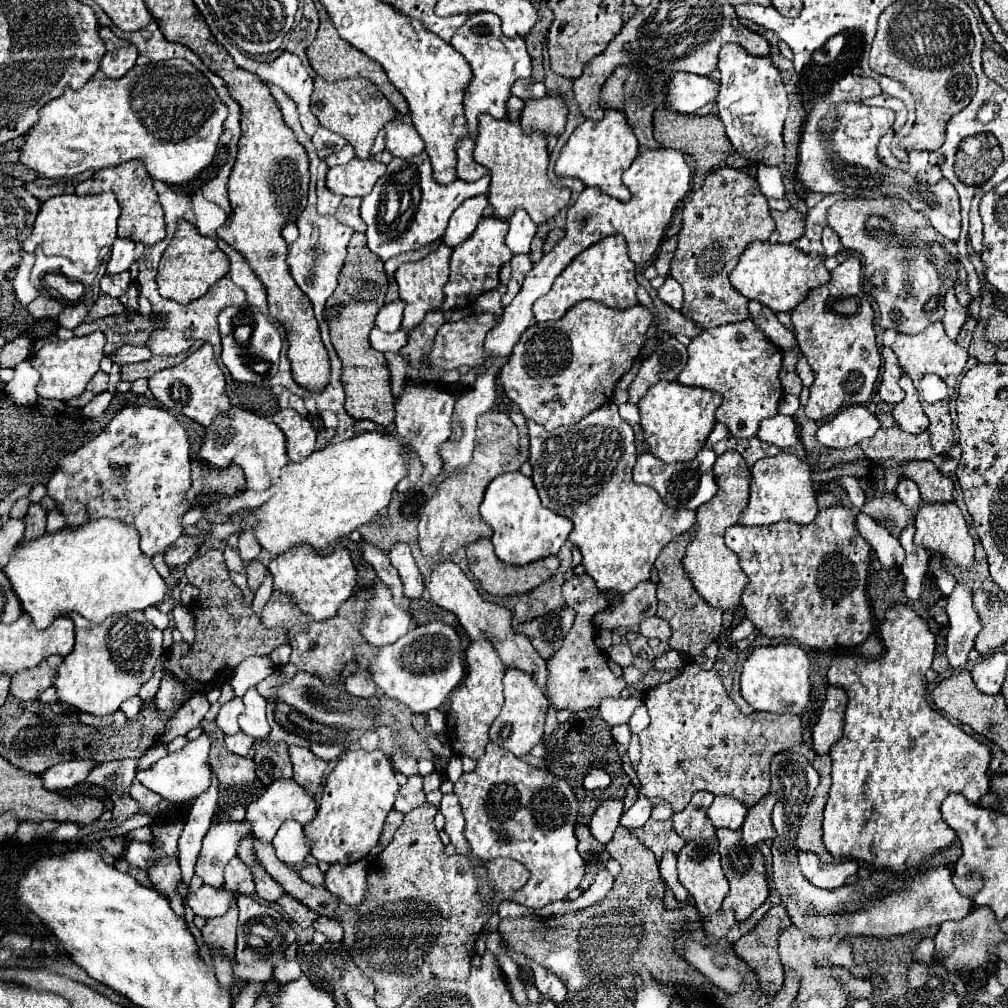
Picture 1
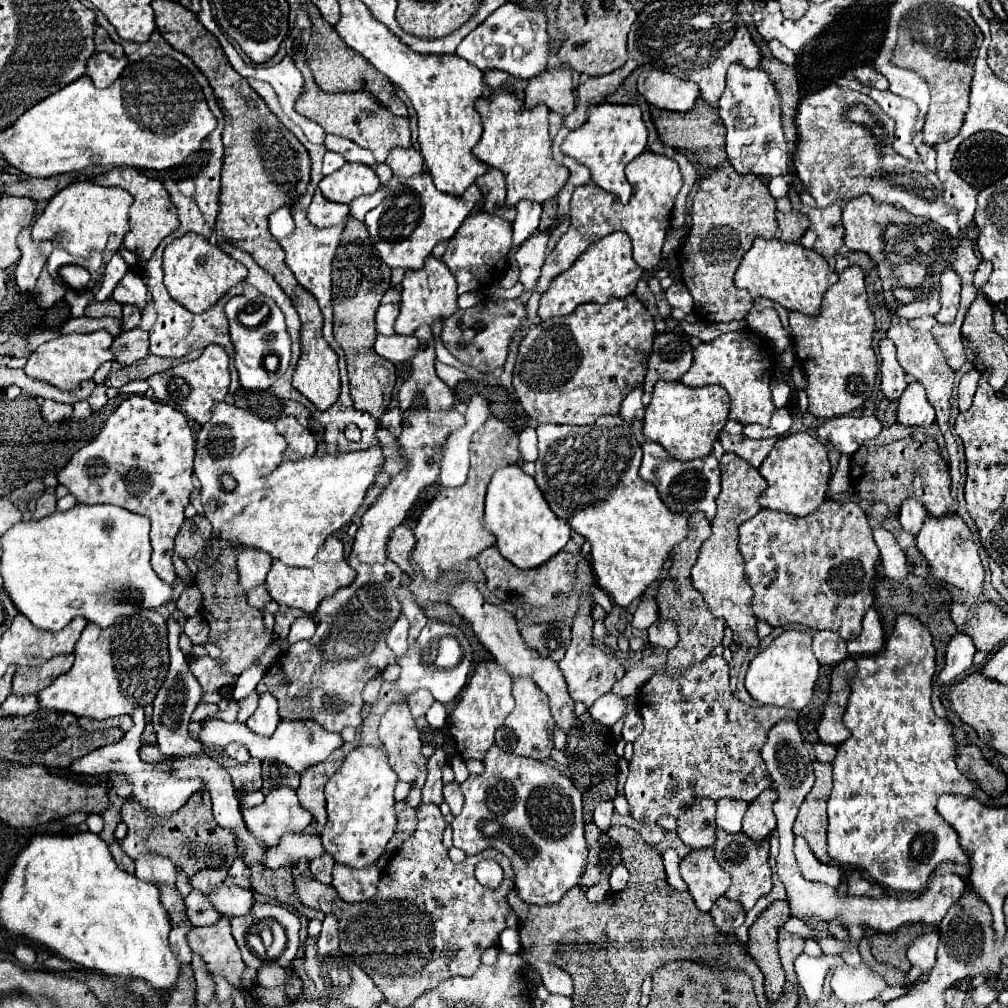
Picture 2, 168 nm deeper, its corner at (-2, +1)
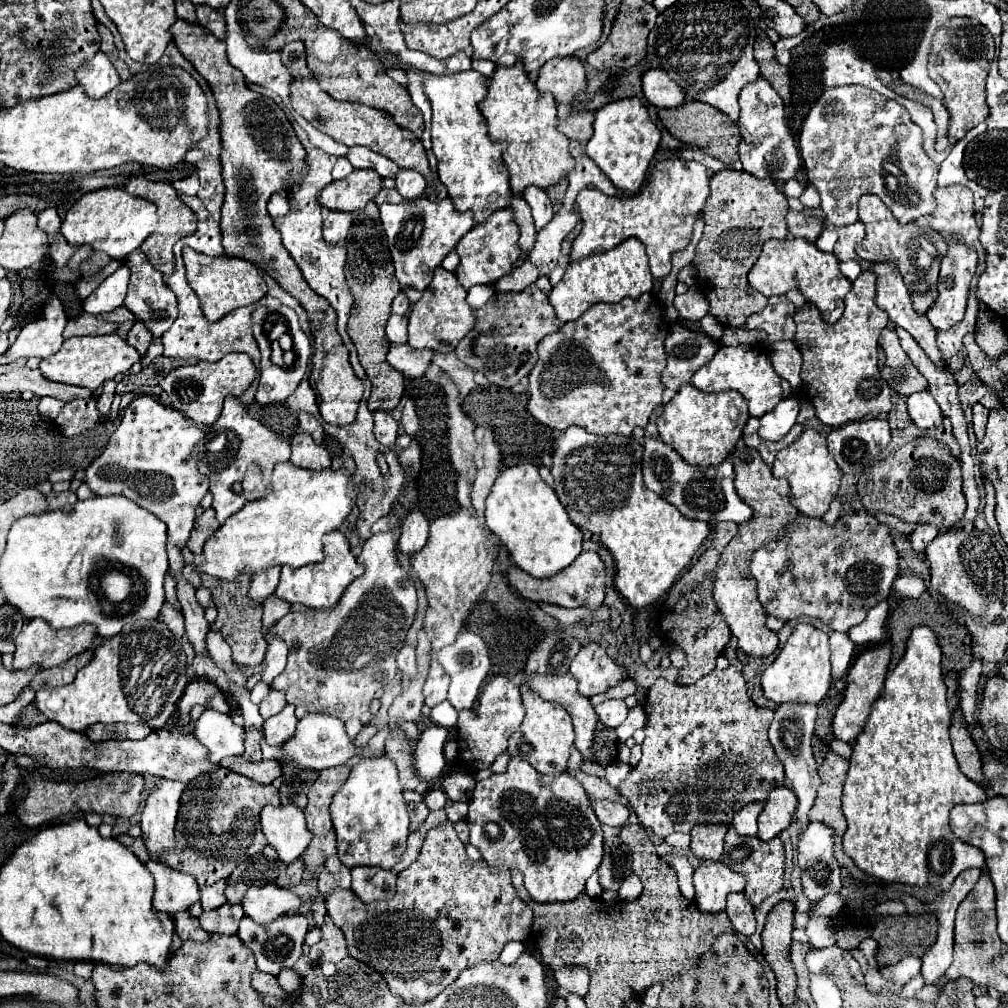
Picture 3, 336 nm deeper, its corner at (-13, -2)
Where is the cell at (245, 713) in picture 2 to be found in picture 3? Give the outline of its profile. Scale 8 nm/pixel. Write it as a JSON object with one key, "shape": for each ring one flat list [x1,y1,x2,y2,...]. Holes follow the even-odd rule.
{"shape":[[271,690,271,692,265,696,265,700,259,704,261,716,263,716,263,718,269,718,269,716,273,716,273,714,279,714,285,704,287,704,287,702,285,702,285,694,283,694,283,692,277,692,277,690]]}

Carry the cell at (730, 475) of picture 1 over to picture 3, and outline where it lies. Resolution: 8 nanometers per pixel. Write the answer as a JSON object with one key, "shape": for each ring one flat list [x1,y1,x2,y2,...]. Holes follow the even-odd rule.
{"shape":[[737,448,731,456,731,464,735,468,735,490,739,498,753,508,751,520,739,524,737,534,723,550,717,570,715,570,715,586,713,586,713,598,719,606,719,610,725,614,725,620,731,628,731,634,739,640,739,648,749,656,769,656,779,640,775,632,771,632,765,626,765,610,757,598,757,584,749,574,749,562,753,552,771,540,775,540,781,530,795,518,799,512,789,502,789,482,787,480,775,480,771,474,771,468,763,462,759,452,755,448]]}

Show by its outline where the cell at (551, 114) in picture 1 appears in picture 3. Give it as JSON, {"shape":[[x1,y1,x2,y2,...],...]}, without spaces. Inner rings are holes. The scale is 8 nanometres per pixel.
{"shape":[[553,58,551,62,545,62,539,70,537,78,537,90,551,92,557,102,571,104,579,92,585,90,585,68,577,58]]}

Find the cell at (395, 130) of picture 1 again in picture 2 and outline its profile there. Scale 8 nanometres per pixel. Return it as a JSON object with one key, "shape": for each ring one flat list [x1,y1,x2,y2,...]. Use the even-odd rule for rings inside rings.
{"shape":[[396,147,396,149,392,149,392,153,388,153,386,165,392,169,392,173,396,177,412,177,412,175,422,173,424,159,416,147,412,147,412,149]]}

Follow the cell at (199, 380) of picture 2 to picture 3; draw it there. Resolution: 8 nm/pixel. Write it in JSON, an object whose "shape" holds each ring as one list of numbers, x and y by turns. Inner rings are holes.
{"shape":[[231,352,223,356,219,362,199,362,195,366,181,366,177,370,171,370,159,386,169,394,171,404,175,410,183,412,187,418,191,418,197,424,207,424,211,426,219,414,225,396,241,396,249,384,255,380,255,366,247,354]]}

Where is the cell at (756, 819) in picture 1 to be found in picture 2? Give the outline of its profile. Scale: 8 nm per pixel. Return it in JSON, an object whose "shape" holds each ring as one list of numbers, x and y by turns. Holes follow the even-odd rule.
{"shape":[[766,789,750,803,742,821,742,831,752,841,762,841,776,829,776,815,772,811,776,799,778,799,778,791]]}

